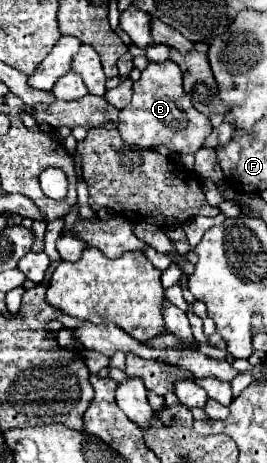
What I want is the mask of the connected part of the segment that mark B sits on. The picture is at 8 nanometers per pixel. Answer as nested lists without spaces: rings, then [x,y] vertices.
[[[170,60],[166,62],[150,62],[138,82],[134,82],[132,102],[120,110],[118,116],[118,132],[126,144],[134,144],[140,148],[156,148],[166,146],[176,154],[196,154],[202,148],[204,138],[212,132],[212,124],[208,116],[200,114],[188,94],[182,90],[182,72]]]

